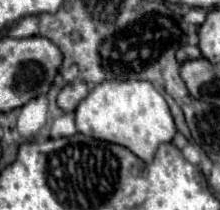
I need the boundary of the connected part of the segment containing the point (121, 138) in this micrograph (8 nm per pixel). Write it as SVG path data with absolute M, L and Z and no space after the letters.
M103 81L99 83L77 105L75 125L77 125L77 131L83 135L127 147L145 163L151 163L157 147L161 143L169 143L177 131L165 97L149 81Z

